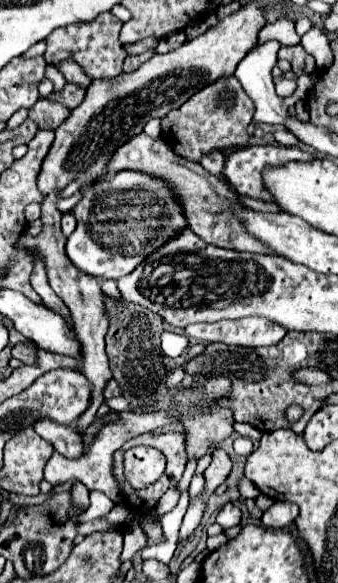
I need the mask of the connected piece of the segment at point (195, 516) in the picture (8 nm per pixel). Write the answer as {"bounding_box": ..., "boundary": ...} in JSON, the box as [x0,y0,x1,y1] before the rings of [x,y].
{"bounding_box":[179,474,207,542],"boundary":[[[195,474],[191,488],[189,488],[189,506],[187,506],[187,512],[179,530],[179,542],[189,538],[195,532],[195,528],[201,524],[201,518],[207,506],[203,500],[203,490],[205,490],[205,478],[203,474]]]}

